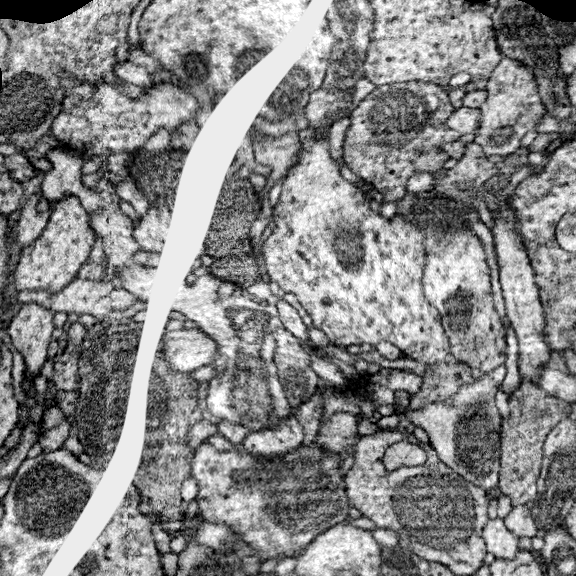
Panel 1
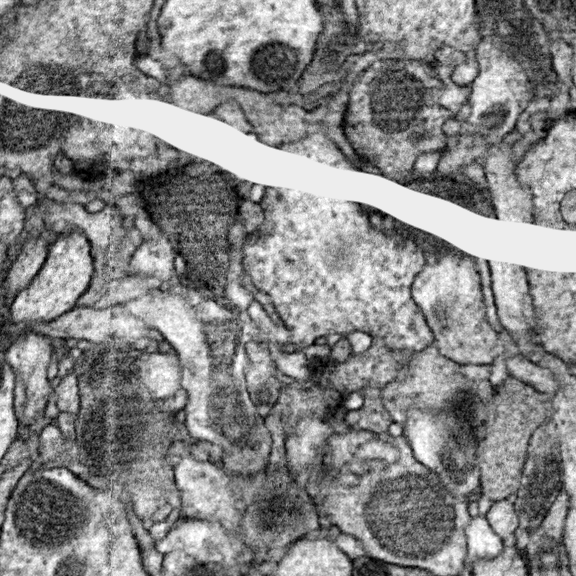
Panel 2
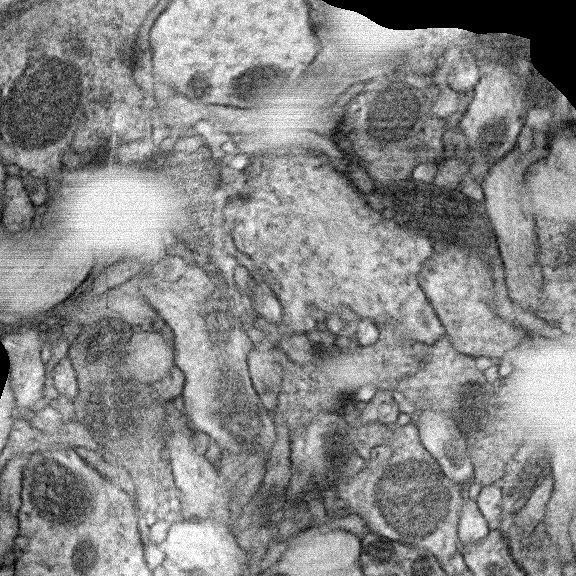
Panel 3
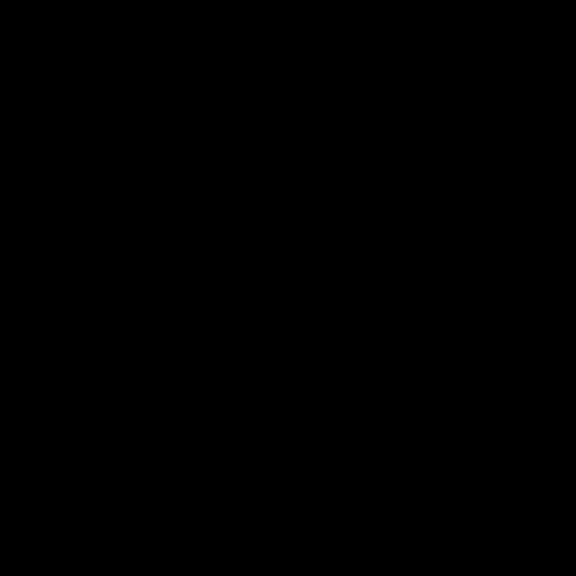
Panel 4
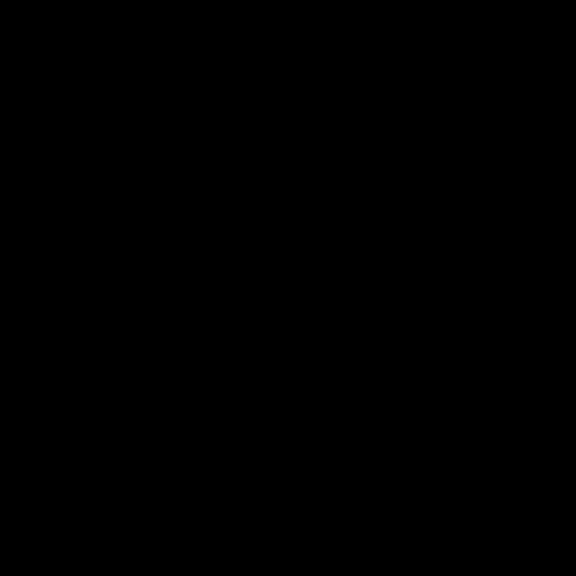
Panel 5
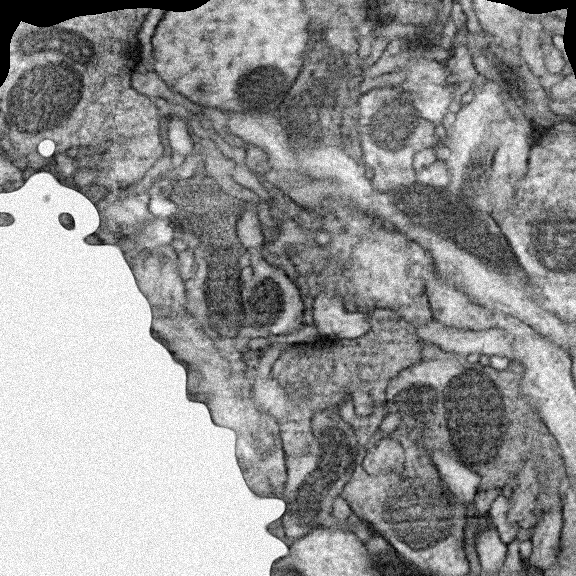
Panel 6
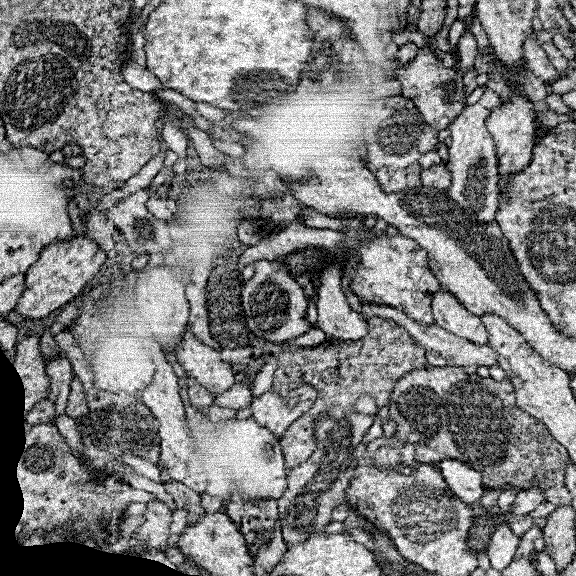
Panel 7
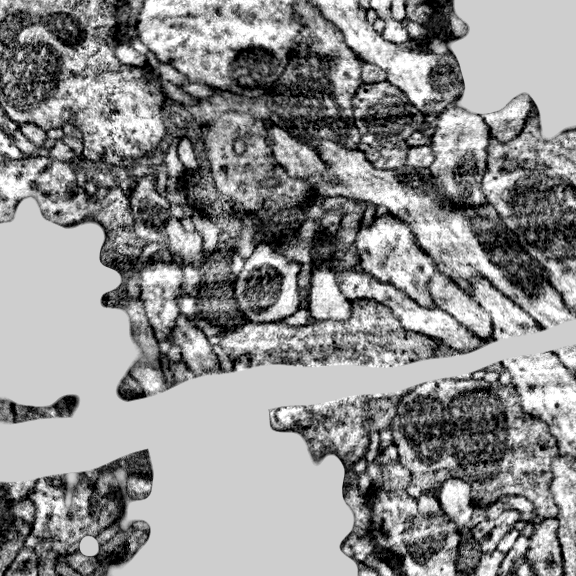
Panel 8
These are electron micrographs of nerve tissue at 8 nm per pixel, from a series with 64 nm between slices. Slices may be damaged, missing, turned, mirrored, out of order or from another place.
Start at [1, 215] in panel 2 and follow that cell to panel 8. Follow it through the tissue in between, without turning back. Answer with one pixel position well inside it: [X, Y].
[2, 145]

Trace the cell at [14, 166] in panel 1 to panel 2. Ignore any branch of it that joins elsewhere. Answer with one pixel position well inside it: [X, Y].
[25, 194]

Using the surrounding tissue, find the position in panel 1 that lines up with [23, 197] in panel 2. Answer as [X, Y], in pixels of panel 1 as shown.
[19, 170]

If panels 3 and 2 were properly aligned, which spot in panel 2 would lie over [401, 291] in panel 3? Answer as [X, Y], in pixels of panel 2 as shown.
[395, 302]

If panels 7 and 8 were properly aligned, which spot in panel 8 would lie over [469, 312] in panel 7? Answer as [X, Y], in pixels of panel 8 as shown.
[470, 292]

